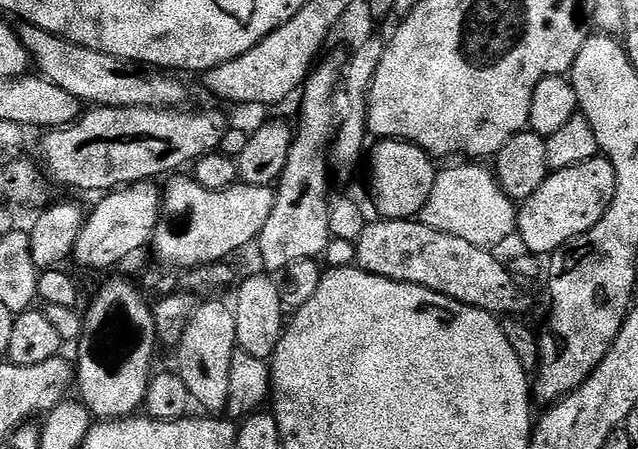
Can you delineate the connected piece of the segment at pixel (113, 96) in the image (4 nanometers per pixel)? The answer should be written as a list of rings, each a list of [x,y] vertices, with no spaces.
[[[21,23],[18,31],[22,46],[26,46],[28,59],[35,71],[54,86],[62,86],[66,94],[74,94],[85,105],[102,108],[167,108],[176,110],[184,100],[184,88],[176,80],[167,80],[167,75],[143,76],[131,63],[98,50],[83,48],[50,34],[33,24]]]

